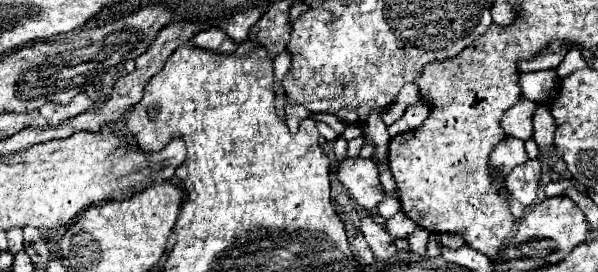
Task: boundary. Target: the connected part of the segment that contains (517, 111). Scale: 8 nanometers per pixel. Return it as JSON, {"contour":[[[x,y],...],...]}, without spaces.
{"contour":[[[520,98],[504,116],[502,116],[502,128],[506,136],[528,140],[532,138],[532,116],[534,116],[536,104]]]}

